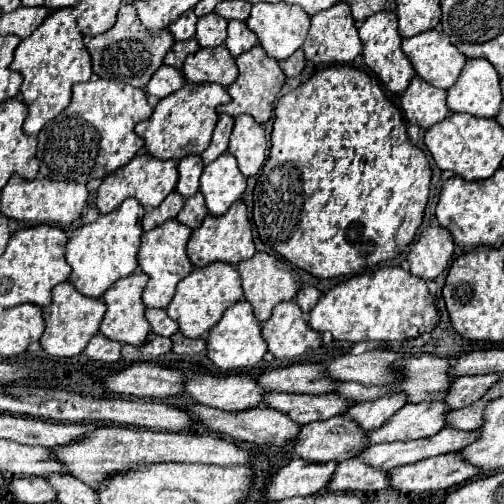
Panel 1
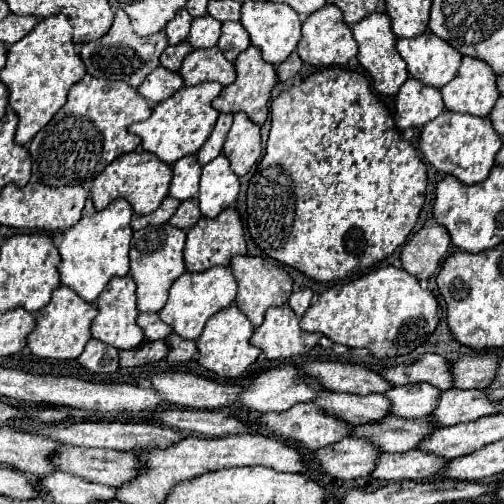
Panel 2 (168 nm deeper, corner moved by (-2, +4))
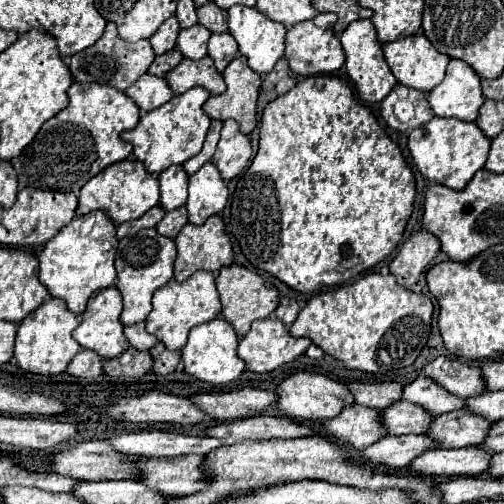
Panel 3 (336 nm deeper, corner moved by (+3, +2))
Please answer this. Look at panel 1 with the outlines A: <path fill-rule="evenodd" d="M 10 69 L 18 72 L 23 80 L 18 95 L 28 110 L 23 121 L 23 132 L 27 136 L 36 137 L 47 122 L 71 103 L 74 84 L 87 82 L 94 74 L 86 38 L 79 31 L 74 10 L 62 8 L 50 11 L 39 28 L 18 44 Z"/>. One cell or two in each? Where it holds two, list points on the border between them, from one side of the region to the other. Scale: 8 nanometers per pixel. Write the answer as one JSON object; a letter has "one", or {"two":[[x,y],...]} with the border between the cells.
{"A":"one"}

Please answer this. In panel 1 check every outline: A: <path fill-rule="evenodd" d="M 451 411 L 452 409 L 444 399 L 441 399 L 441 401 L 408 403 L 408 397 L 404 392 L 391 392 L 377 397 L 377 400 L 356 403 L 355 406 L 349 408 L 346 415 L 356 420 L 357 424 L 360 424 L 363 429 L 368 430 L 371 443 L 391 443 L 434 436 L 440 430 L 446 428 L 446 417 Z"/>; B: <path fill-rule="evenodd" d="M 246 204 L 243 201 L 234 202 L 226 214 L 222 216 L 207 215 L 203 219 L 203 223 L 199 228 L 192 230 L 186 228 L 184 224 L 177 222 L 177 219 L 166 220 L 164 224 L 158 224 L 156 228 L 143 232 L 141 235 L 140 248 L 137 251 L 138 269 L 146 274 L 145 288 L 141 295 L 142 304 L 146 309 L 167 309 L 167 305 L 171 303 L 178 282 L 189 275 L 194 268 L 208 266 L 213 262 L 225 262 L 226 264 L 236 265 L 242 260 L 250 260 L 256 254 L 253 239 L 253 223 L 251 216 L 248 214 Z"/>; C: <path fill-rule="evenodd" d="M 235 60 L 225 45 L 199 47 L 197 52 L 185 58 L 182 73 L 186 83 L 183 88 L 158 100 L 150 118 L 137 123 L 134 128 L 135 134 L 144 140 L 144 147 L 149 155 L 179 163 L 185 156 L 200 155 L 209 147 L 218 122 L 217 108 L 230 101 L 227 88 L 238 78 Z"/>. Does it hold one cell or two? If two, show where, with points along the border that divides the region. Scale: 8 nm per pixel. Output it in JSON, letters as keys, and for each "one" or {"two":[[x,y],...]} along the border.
{"A":{"two":[[407,403],[385,423],[368,431]]},"B":{"two":[[192,231],[186,242],[185,251],[188,260],[194,267]]},"C":{"two":[[186,81],[194,83],[215,82],[226,89]]}}

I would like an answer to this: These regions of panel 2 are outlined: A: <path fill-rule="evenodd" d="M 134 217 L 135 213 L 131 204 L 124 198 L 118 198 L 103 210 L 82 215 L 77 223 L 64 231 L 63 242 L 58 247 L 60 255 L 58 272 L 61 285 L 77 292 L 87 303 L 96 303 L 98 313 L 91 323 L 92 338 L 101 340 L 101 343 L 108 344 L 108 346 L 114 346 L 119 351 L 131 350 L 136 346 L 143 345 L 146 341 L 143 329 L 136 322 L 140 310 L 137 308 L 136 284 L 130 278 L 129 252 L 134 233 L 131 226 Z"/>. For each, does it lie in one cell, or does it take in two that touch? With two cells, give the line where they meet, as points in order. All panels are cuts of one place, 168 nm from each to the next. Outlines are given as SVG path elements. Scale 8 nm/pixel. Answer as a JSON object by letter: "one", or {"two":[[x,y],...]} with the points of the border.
{"A":{"two":[[129,275],[115,276],[101,290],[96,298],[96,302]]}}

